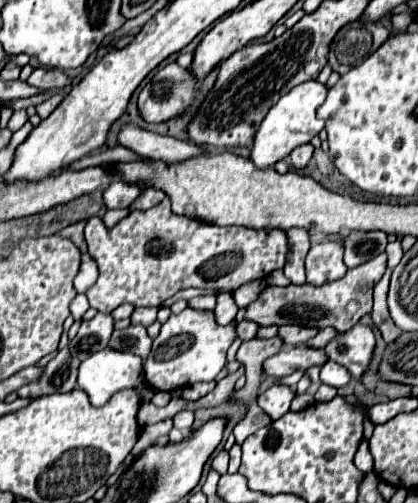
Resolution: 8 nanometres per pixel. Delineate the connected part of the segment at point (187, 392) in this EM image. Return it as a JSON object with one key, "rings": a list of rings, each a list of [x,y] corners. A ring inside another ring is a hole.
{"rings":[[[200,381],[200,383],[184,387],[182,397],[184,399],[200,399],[200,397],[204,397],[206,389],[214,389],[214,387],[216,387],[216,381]]]}

